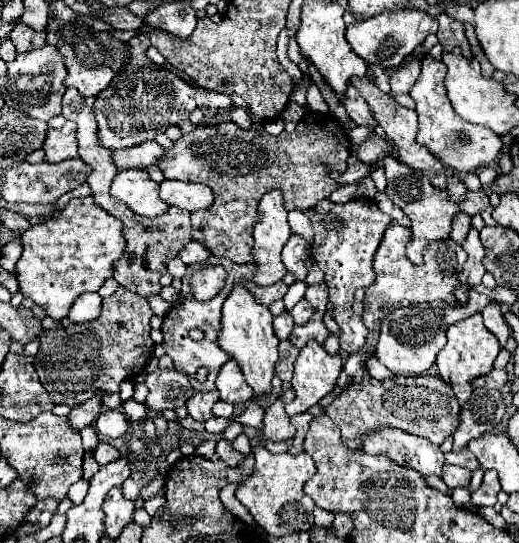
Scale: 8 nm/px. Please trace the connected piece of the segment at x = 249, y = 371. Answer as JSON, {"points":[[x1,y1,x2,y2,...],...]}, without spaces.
{"points":[[238,283,230,297,224,301,222,307,222,319,220,319,220,333,218,333,218,345,224,349,232,359,238,361,242,375,246,383,252,387,256,395,266,395,272,391,272,377,274,377,274,365,278,361,278,339,272,329,272,313,254,301,254,297,248,293,242,283]]}

